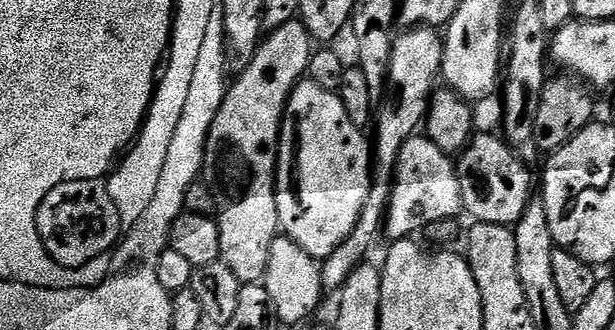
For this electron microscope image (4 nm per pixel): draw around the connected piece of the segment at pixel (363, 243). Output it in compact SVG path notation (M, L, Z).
M412 26L402 32L392 41L386 91L379 101L378 111L374 116L376 140L374 136L372 185L366 194L362 214L358 214L358 222L352 233L336 247L334 254L327 256L320 264L320 281L332 294L339 293L346 278L350 278L350 274L359 264L365 263L367 256L364 255L371 250L376 235L378 237L381 235L384 217L388 210L388 199L392 197L394 173L400 162L400 151L411 136L421 131L428 115L428 106L434 95L434 89L438 84L438 77L442 72L444 42L441 33L436 33L439 31L428 26Z

